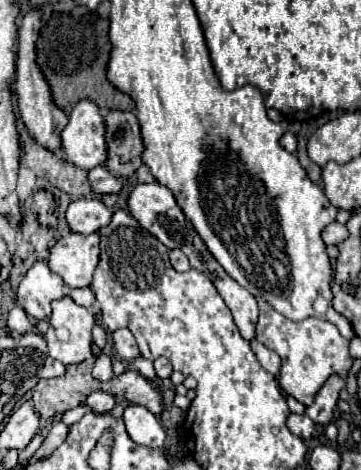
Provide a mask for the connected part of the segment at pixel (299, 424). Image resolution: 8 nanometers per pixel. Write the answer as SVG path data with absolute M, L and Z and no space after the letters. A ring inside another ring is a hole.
M292 413L286 419L286 425L294 435L298 435L302 439L310 439L314 433L314 423L312 423L312 419L308 419L308 415L294 415Z

